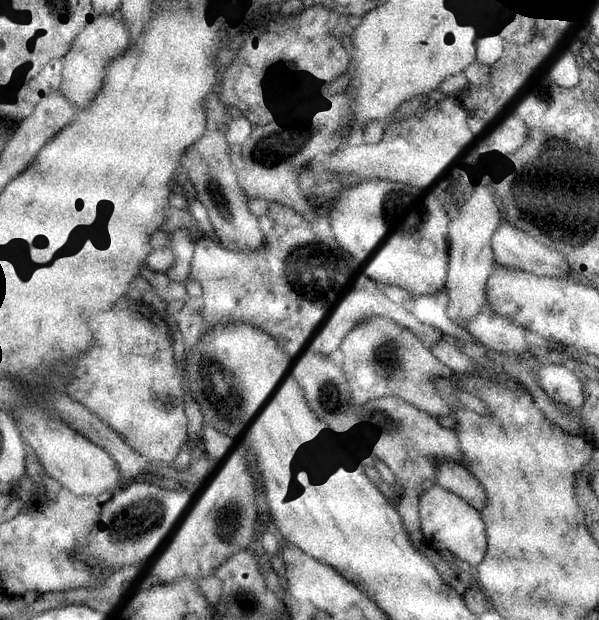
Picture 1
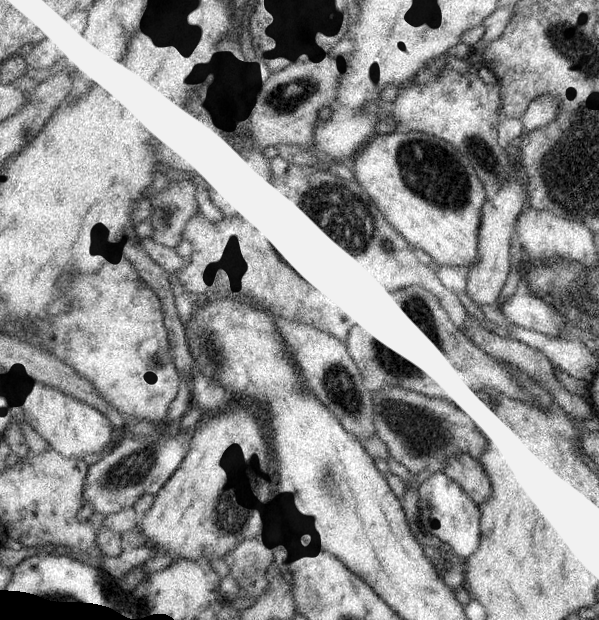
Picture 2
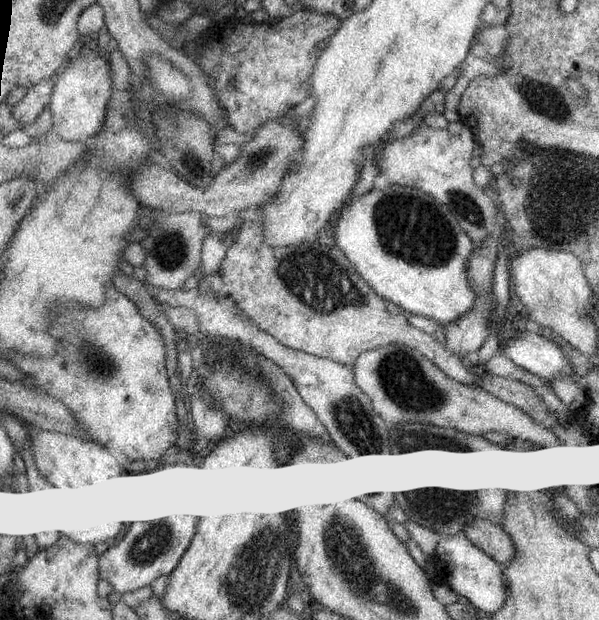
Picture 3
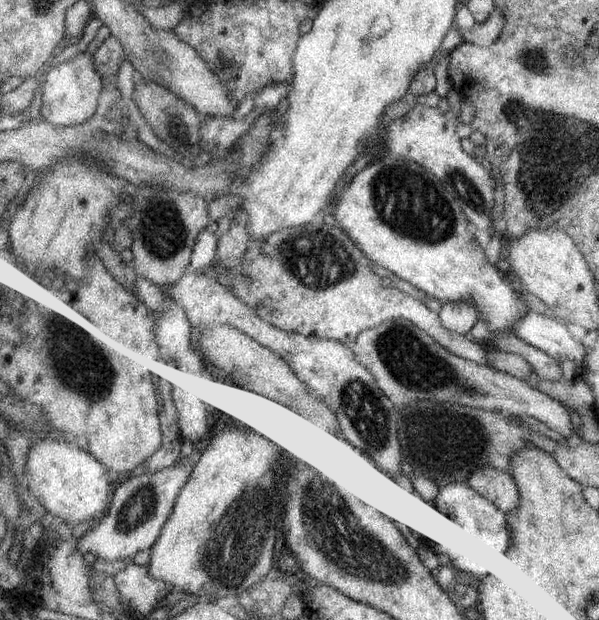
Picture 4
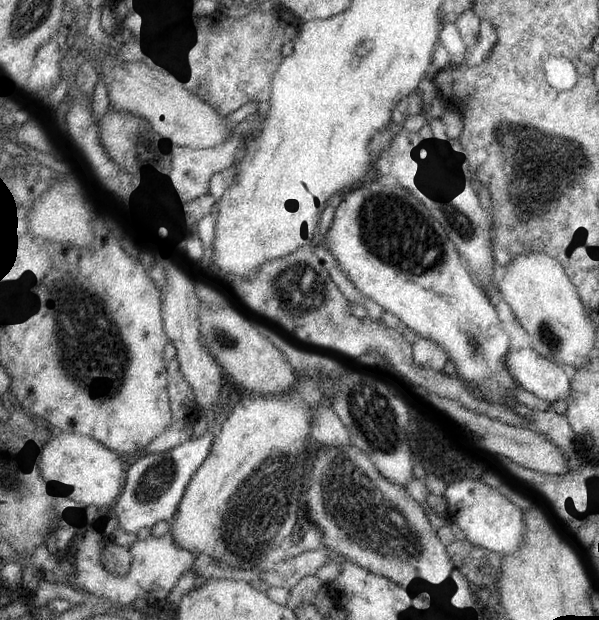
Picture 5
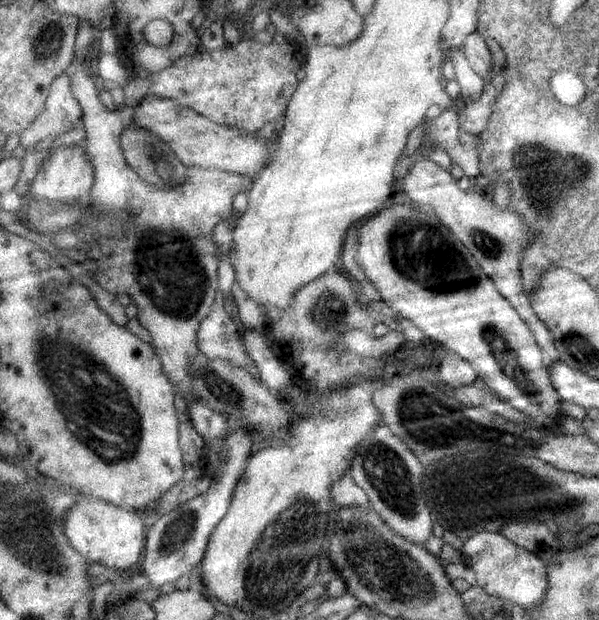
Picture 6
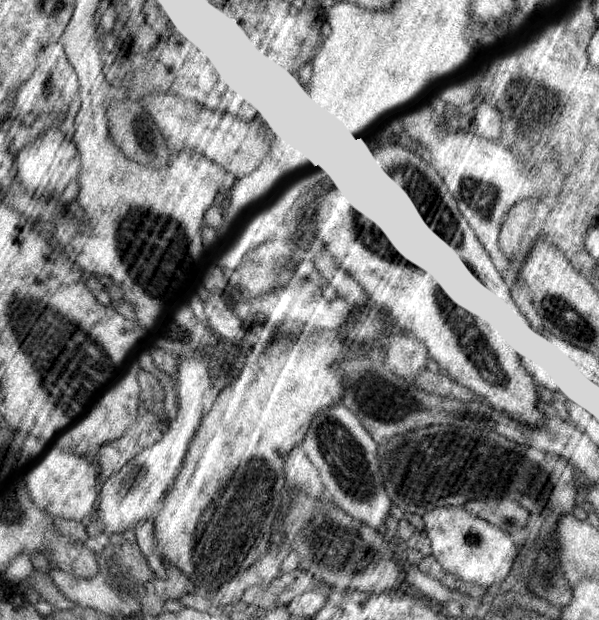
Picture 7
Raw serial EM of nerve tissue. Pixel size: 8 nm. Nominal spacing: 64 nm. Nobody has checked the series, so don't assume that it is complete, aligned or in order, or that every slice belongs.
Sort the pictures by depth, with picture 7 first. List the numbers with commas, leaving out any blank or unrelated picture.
7, 6, 5, 4, 3, 2, 1

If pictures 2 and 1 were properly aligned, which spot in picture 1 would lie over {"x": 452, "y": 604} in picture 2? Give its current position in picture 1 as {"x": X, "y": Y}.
{"x": 460, "y": 615}

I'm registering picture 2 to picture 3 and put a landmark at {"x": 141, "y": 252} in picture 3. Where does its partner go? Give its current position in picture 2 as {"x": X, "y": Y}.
{"x": 139, "y": 207}

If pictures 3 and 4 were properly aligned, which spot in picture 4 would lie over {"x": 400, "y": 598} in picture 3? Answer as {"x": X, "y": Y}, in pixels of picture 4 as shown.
{"x": 388, "y": 563}

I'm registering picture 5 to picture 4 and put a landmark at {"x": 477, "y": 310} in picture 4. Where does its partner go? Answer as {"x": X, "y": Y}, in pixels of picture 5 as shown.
{"x": 455, "y": 339}

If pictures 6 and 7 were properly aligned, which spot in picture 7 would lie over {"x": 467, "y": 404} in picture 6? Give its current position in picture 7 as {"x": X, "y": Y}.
{"x": 420, "y": 381}

